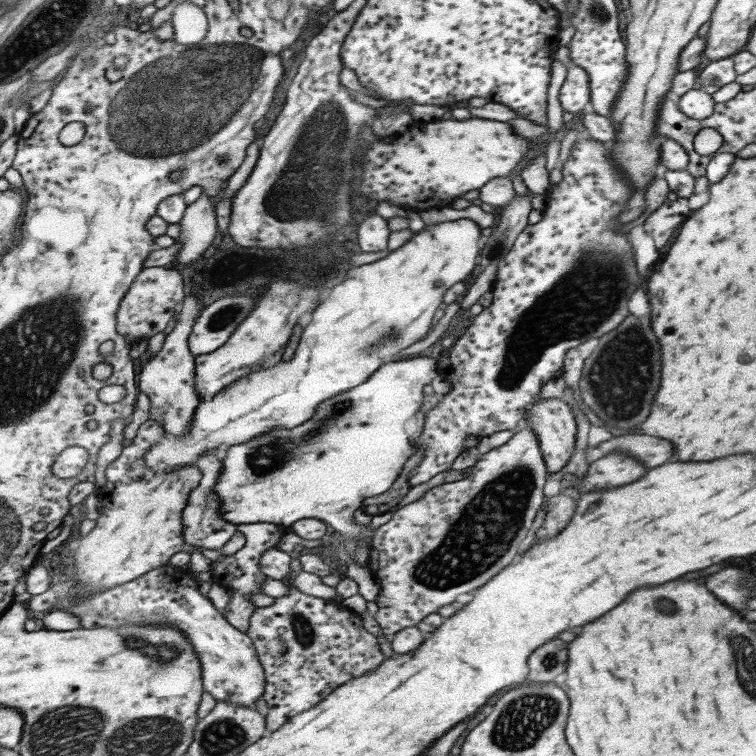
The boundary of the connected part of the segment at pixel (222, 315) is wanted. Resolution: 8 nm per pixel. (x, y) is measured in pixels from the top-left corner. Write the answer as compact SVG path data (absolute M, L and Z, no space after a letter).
M230 295L204 307L191 333L191 354L196 358L221 348L255 308L259 296Z

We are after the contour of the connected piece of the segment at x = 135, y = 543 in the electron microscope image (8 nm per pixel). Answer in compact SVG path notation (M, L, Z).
M149 418L140 425L133 442L108 464L105 474L109 482L98 489L103 504L101 516L87 527L73 551L74 577L78 582L74 596L86 597L130 583L169 564L171 556L183 550L183 510L191 490L201 484L204 473L199 472L195 464L162 473L146 465L146 454L167 435L161 421Z

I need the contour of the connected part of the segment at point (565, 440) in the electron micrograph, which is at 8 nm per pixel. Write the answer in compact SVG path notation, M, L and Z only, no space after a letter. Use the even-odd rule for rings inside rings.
M559 398L538 399L525 419L539 437L548 471L563 472L563 466L570 462L578 442L577 422L571 406Z

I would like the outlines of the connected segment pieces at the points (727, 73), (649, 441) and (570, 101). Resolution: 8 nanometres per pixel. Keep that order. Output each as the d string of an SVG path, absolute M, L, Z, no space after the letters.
M730 57L705 62L697 69L696 86L701 92L713 94L720 86L733 82L735 76Z
M619 436L613 440L607 440L599 443L597 448L601 448L601 452L613 452L613 450L621 450L633 458L641 458L641 462L649 468L653 466L661 466L665 462L671 460L673 456L673 446L669 440L659 440L655 436Z
M560 46L556 52L556 60L566 66L567 76L560 88L559 102L563 110L571 113L588 110L590 90L585 71L572 61L567 46Z

